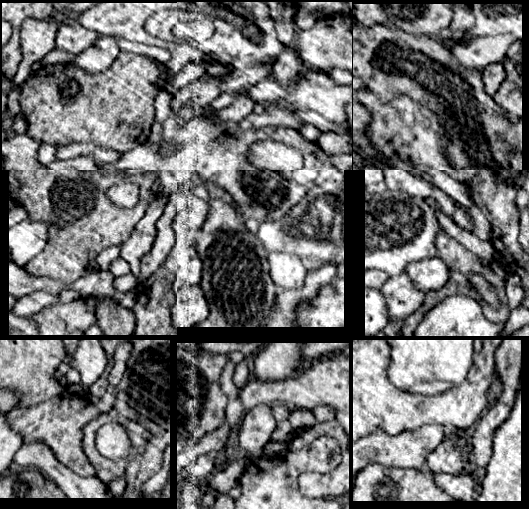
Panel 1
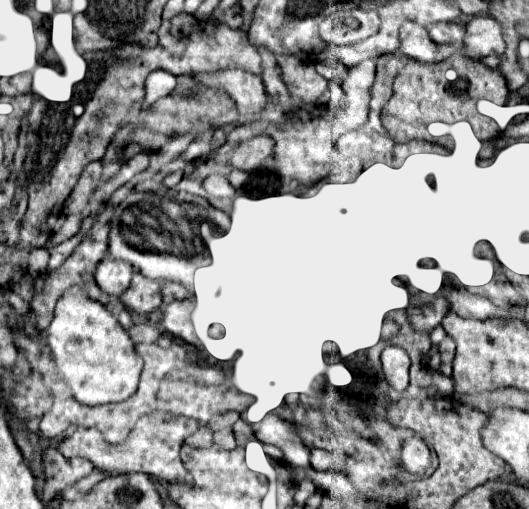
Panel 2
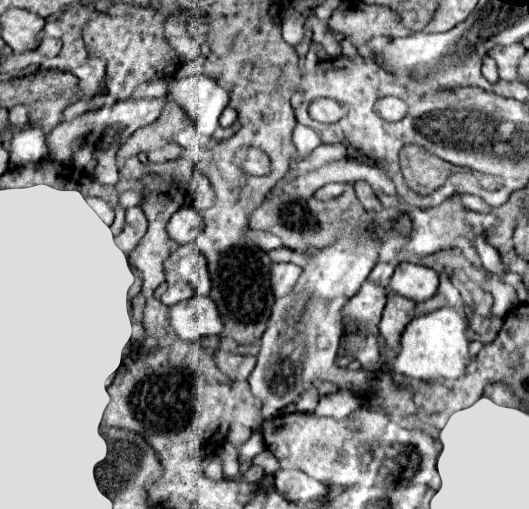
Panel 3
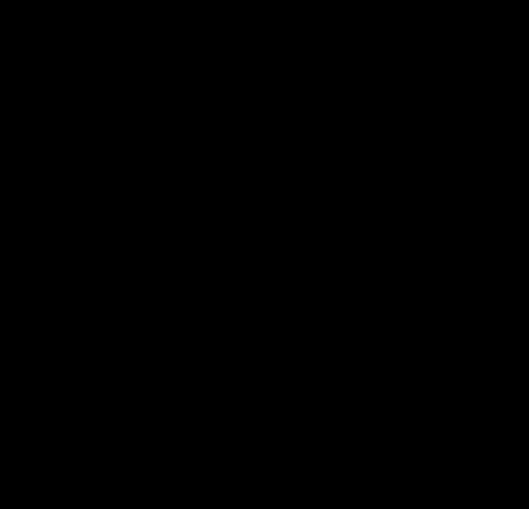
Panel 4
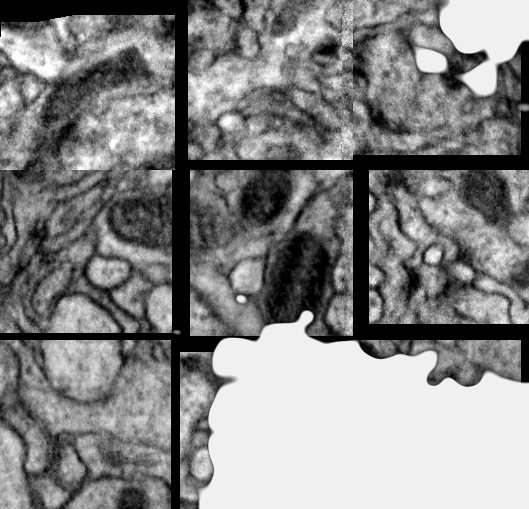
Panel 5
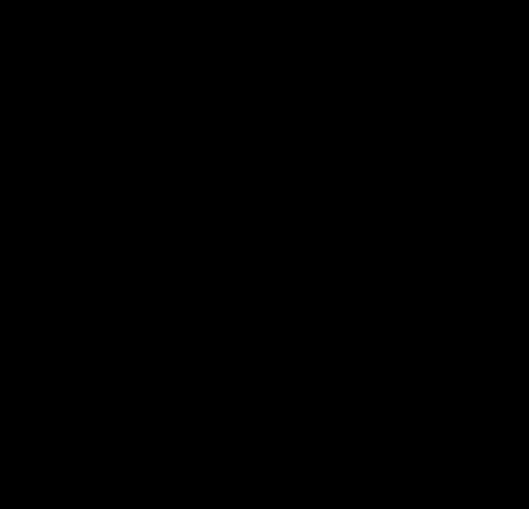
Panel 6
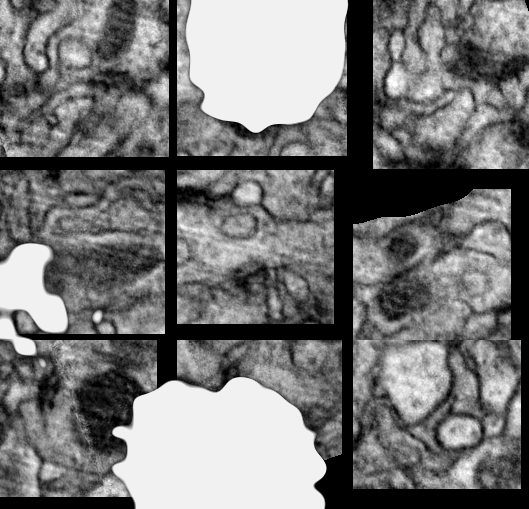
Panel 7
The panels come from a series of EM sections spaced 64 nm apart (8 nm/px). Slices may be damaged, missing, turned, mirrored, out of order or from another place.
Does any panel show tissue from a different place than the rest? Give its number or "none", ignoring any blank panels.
none

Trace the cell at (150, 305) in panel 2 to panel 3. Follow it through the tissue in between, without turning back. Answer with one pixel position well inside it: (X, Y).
(400, 311)

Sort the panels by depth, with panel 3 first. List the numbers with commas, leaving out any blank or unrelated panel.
3, 7, 5, 1, 2

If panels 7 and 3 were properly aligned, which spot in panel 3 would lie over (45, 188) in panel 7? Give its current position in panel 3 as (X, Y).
(497, 225)

